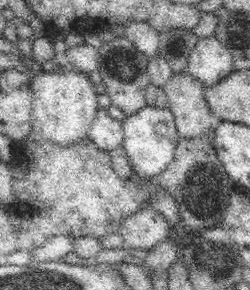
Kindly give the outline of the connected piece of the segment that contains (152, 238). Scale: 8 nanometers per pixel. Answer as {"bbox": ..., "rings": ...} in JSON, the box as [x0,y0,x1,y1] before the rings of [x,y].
{"bbox":[118,208,171,251],"rings":[[[147,208],[127,217],[118,233],[123,237],[125,247],[149,251],[171,235],[171,226],[155,208]]]}

